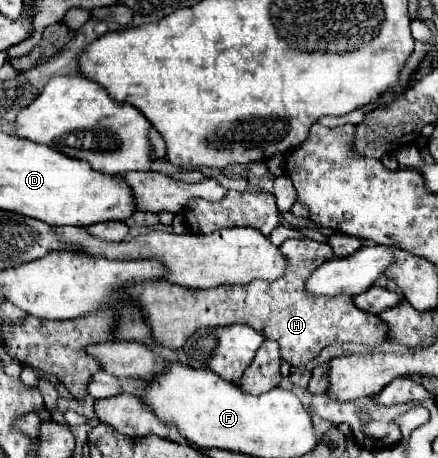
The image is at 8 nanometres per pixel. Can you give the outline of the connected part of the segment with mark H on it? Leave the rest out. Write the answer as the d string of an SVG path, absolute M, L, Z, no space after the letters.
M287 239L281 245L287 257L287 271L277 281L251 281L247 285L221 285L215 289L185 289L169 281L149 281L129 285L127 293L143 309L147 323L151 325L153 339L169 349L179 349L201 327L233 325L245 323L267 339L273 339L281 347L281 359L293 367L307 365L319 355L321 349L333 343L363 343L381 345L389 341L389 327L371 313L357 309L351 295L319 297L305 295L305 279L321 265L333 257L333 249L327 243L317 243L311 239Z

